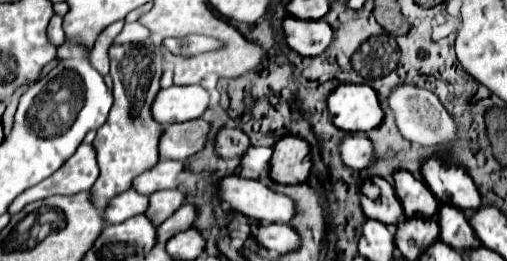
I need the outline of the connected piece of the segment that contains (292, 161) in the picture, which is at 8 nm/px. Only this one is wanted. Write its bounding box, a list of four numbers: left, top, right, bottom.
[271,136,311,184]

